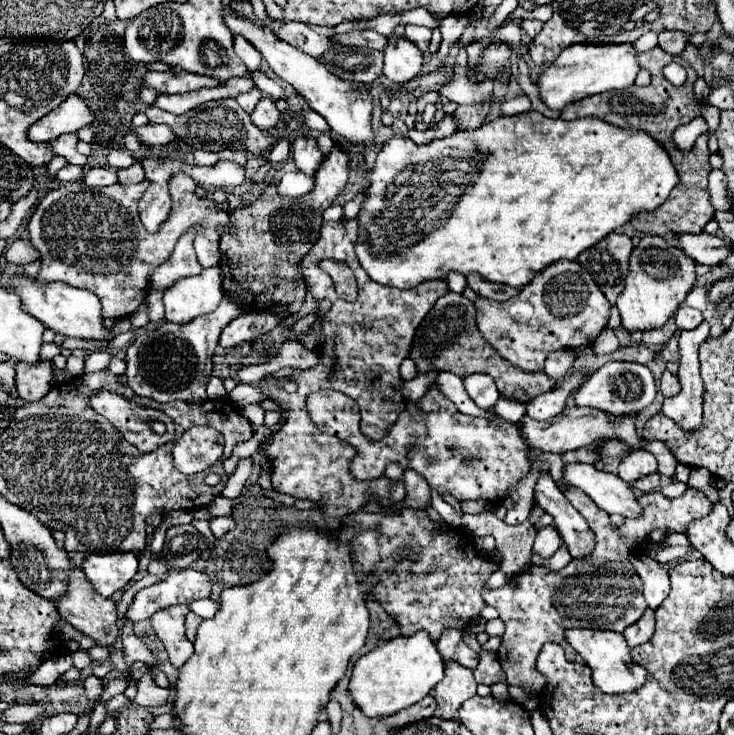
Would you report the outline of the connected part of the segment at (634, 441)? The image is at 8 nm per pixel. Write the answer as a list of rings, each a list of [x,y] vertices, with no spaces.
[[[567,406],[561,414],[549,420],[533,420],[529,416],[523,416],[519,422],[521,430],[527,436],[527,444],[541,450],[541,452],[557,452],[563,454],[567,450],[585,448],[593,442],[603,442],[611,438],[619,438],[631,446],[639,444],[639,436],[635,434],[635,416],[611,416],[607,412],[601,412],[597,408],[579,408],[579,406]]]

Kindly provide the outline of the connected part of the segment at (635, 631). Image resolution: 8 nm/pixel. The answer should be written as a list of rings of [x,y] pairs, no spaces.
[[[651,608],[645,610],[645,614],[641,616],[641,620],[637,620],[637,624],[625,628],[625,638],[631,644],[631,648],[645,644],[653,634],[655,634],[655,612]]]

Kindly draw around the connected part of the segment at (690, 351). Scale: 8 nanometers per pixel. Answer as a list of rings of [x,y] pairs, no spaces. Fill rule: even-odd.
[[[703,322],[699,324],[695,330],[689,330],[689,332],[681,332],[679,336],[679,354],[681,354],[681,364],[679,364],[679,382],[681,382],[681,392],[677,396],[669,396],[665,398],[665,402],[662,405],[662,412],[665,416],[675,420],[687,434],[693,434],[695,430],[699,430],[701,426],[701,414],[703,414],[703,380],[699,376],[699,360],[697,360],[697,350],[699,350],[699,344],[705,342],[709,334],[709,322]]]

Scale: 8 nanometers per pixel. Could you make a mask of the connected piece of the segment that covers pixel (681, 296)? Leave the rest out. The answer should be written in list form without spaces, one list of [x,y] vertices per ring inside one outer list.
[[[661,236],[641,238],[639,246],[633,248],[629,260],[625,290],[617,298],[623,328],[629,332],[661,328],[685,300],[687,292],[695,286],[695,280],[697,280],[695,262],[689,260],[679,248],[667,246],[667,242]]]

